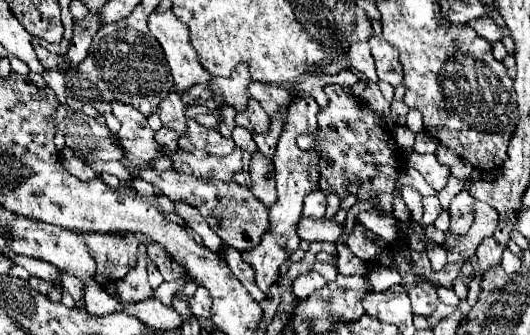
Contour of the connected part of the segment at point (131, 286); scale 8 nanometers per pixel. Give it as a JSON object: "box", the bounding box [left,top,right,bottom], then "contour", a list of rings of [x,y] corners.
{"box":[116,243,152,303],"contour":[[[140,243],[139,251],[140,257],[138,257],[136,269],[132,269],[124,279],[116,281],[116,293],[126,303],[130,303],[130,301],[144,301],[144,299],[148,299],[152,295],[152,287],[148,283],[148,273],[146,270],[146,247],[143,243]]]}

